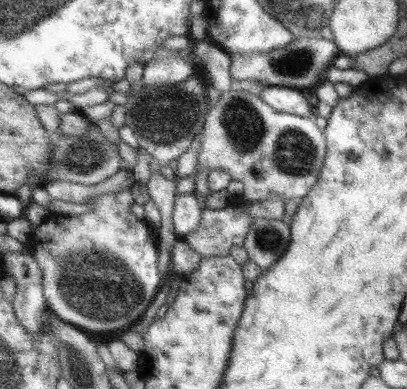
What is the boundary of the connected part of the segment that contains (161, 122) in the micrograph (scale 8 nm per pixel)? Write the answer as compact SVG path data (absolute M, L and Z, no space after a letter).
M193 73L187 80L167 86L143 86L136 93L126 93L124 125L130 127L138 147L157 159L159 164L168 164L188 150L193 137L202 131L205 113L211 103L206 96L208 81Z

